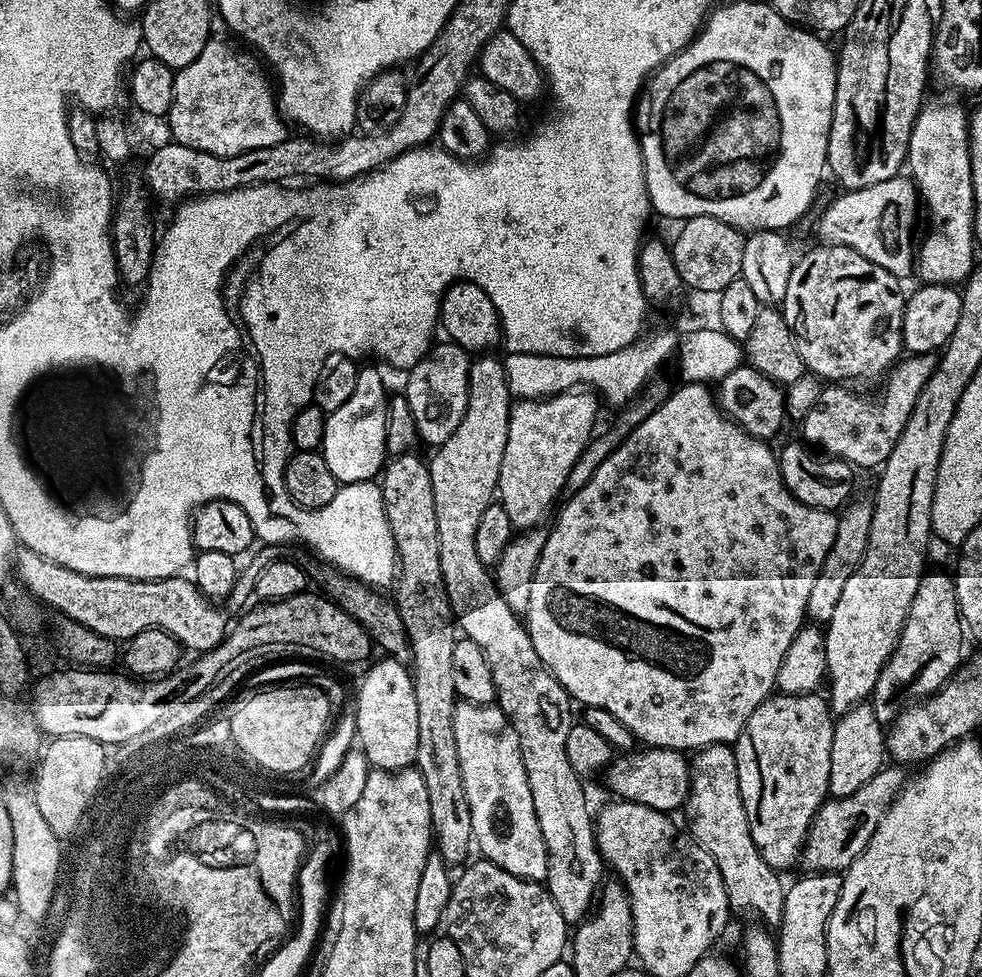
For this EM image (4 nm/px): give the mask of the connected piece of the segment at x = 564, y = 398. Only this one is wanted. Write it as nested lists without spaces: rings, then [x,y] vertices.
[[[588,390],[560,392],[555,396],[546,396],[543,399],[517,399],[515,403],[513,403],[512,409],[510,410],[510,430],[506,434],[506,454],[502,454],[502,470],[500,471],[500,486],[498,489],[498,503],[506,510],[506,515],[510,518],[513,529],[527,530],[545,523],[543,521],[544,515],[551,510],[552,503],[554,503],[556,499],[558,499],[557,501],[561,499],[560,491],[562,493],[565,491],[568,475],[574,470],[574,462],[578,462],[578,458],[584,452],[584,447],[587,446],[589,440],[593,439],[594,431],[592,432],[592,427],[595,426],[596,415],[600,412],[599,403],[601,404],[601,401]]]

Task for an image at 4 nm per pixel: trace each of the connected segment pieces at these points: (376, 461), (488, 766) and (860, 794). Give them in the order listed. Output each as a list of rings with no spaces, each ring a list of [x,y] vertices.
[[[372,366],[361,367],[349,401],[327,415],[320,451],[339,485],[358,486],[362,481],[375,479],[383,471],[388,458],[385,434],[389,399],[379,370]]]
[[[460,702],[454,710],[454,739],[458,745],[458,766],[462,766],[462,786],[466,786],[466,802],[470,802],[472,839],[478,852],[480,848],[479,855],[523,880],[547,881],[548,851],[546,842],[542,842],[542,830],[538,830],[534,798],[530,798],[530,782],[526,782],[526,766],[522,766],[522,750],[514,726],[510,726],[506,714],[496,704]]]
[[[885,766],[880,769],[866,786],[854,790],[849,796],[832,796],[825,800],[821,808],[816,811],[816,817],[808,831],[801,852],[799,863],[804,864],[803,871],[811,874],[814,872],[843,873],[866,850],[870,838],[874,838],[874,830],[882,822],[886,810],[896,800],[896,795],[906,783],[905,769],[900,766]]]

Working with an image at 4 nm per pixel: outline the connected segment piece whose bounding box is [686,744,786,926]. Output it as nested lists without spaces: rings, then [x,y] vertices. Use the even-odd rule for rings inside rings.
[[[711,744],[691,757],[687,812],[692,839],[718,862],[729,909],[733,913],[753,912],[757,921],[768,926],[779,925],[786,884],[780,881],[781,873],[758,854],[758,846],[750,838],[750,822],[746,822],[746,806],[742,806],[742,790],[738,790],[738,762],[732,744]]]

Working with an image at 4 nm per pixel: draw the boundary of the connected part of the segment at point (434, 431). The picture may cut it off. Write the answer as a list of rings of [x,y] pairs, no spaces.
[[[451,342],[443,343],[429,348],[427,354],[407,373],[408,385],[402,388],[416,423],[417,437],[431,446],[446,442],[446,438],[458,430],[458,422],[462,422],[462,414],[466,414],[468,375],[472,365],[466,349]]]

